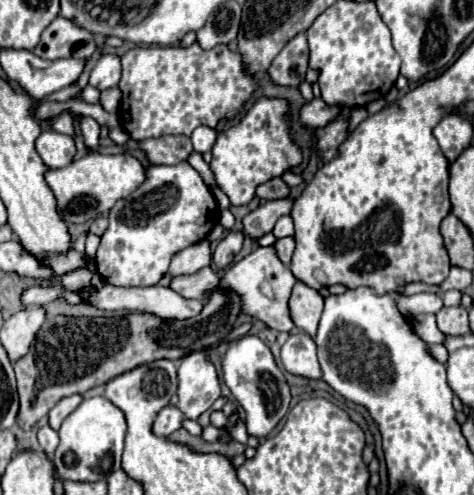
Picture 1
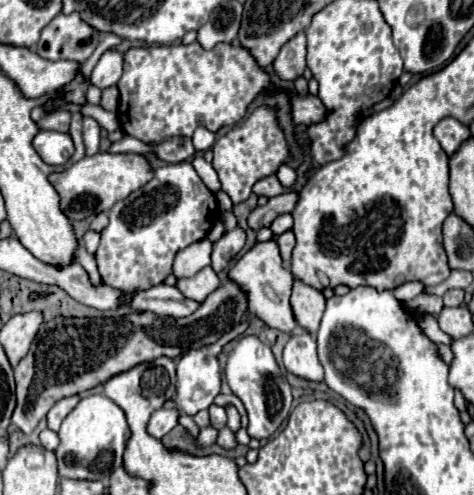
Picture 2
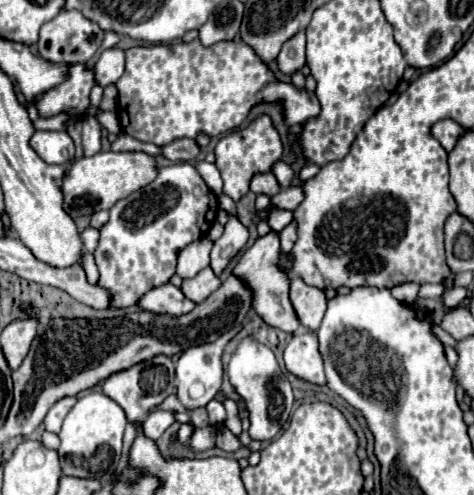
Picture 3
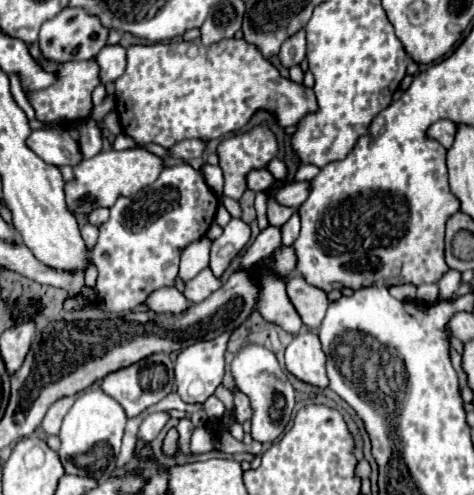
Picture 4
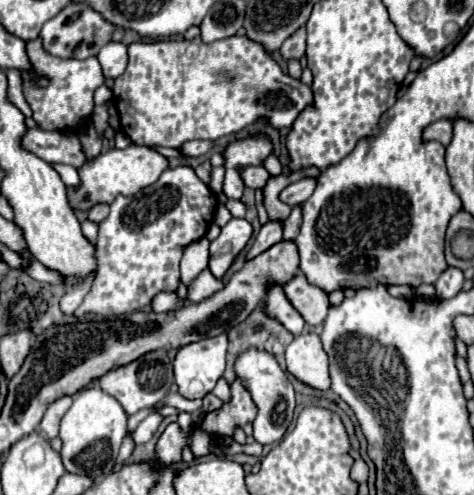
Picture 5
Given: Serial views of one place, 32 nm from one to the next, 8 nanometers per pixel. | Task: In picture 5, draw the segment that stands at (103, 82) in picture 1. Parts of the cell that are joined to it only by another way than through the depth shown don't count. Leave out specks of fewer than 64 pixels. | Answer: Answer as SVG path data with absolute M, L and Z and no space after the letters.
M108 42L100 52L98 52L98 62L102 66L104 78L118 78L128 64L128 48L122 42Z

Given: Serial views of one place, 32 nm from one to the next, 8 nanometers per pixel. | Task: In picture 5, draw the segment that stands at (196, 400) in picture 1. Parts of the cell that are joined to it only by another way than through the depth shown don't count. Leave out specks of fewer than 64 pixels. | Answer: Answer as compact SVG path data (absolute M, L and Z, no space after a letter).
M220 334L212 340L200 340L178 350L174 358L174 376L178 392L188 398L204 398L224 374L228 336Z

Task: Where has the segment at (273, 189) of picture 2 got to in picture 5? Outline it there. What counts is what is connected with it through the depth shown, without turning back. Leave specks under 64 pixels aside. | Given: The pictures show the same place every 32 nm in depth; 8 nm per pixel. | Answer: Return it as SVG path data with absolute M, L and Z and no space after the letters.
M260 166L260 168L246 168L242 172L242 176L244 176L244 184L248 188L252 188L252 190L262 190L266 186L268 178L270 178L270 174L268 174L268 170L264 166Z

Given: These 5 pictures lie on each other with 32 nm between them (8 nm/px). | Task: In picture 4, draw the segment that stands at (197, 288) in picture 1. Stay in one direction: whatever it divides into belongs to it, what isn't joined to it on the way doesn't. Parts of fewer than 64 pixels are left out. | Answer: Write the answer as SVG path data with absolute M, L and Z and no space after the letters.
M204 268L196 278L184 282L184 296L190 302L202 302L212 292L216 292L220 286L222 286L222 282L212 274L212 270L210 268Z

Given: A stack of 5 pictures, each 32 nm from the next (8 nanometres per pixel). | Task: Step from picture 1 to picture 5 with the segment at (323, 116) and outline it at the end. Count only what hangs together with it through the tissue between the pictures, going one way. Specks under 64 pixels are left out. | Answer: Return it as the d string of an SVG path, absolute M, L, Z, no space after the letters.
M246 36L216 40L216 44L204 44L200 38L134 42L128 46L128 68L114 80L112 92L122 132L130 136L134 144L168 148L180 148L180 144L196 138L216 140L236 134L260 116L266 116L274 128L290 128L298 114L308 104L314 104L312 90L300 80L284 74L274 58Z

